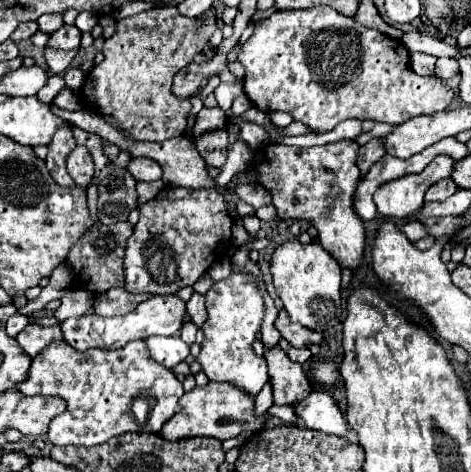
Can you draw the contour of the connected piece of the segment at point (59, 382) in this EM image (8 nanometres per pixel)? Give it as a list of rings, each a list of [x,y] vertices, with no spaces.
[[[54,340],[48,344],[36,358],[32,358],[30,374],[28,378],[16,386],[16,390],[24,394],[44,394],[44,396],[60,396],[66,400],[68,408],[60,416],[56,416],[50,422],[48,440],[54,446],[94,446],[110,440],[112,436],[120,436],[124,432],[160,432],[160,428],[180,412],[180,396],[184,394],[182,382],[176,380],[176,376],[152,360],[146,352],[144,340],[134,340],[132,344],[126,344],[124,348],[118,348],[116,352],[90,348],[88,352],[76,352],[70,344],[64,340]]]

